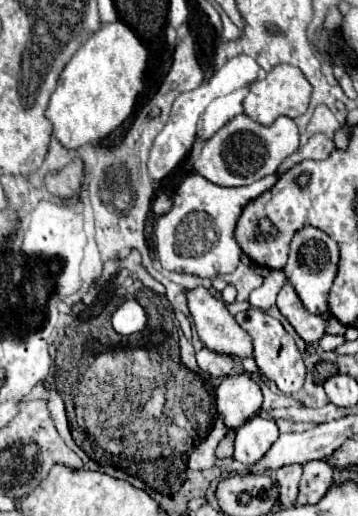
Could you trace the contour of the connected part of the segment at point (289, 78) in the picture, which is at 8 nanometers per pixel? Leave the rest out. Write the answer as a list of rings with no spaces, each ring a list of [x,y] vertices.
[[[276,65],[270,73],[266,73],[266,77],[256,79],[250,85],[248,95],[244,97],[244,113],[260,123],[260,125],[272,125],[280,115],[286,115],[290,119],[300,117],[306,109],[308,109],[308,101],[310,101],[310,93],[312,93],[312,85],[308,83],[308,79],[302,75],[302,71],[298,67],[292,65]]]

